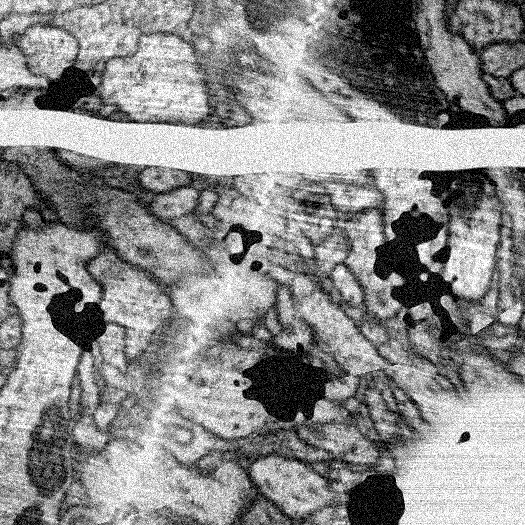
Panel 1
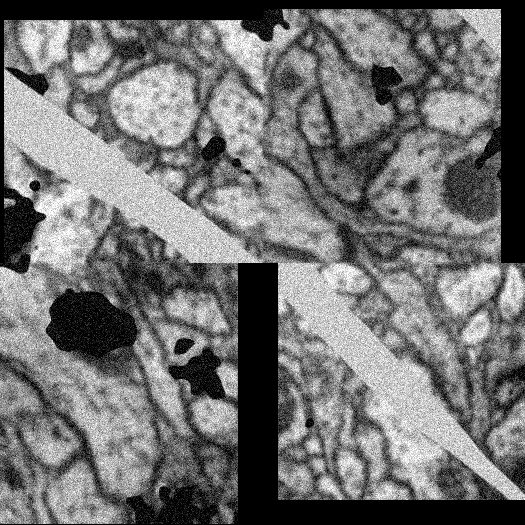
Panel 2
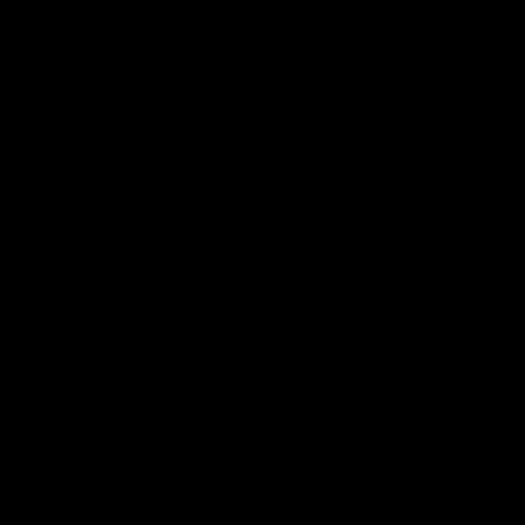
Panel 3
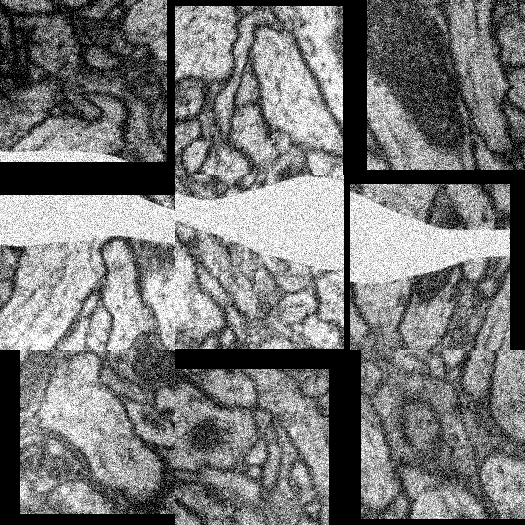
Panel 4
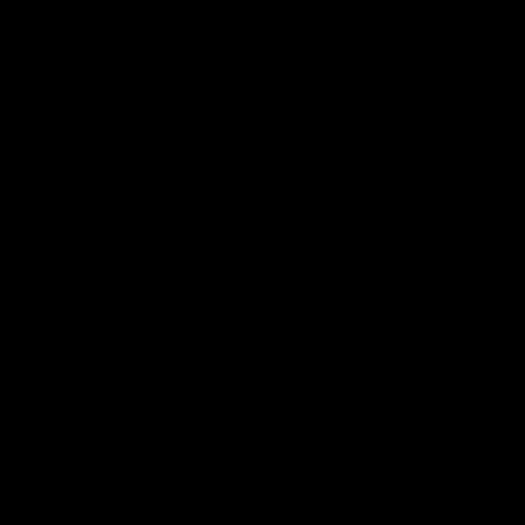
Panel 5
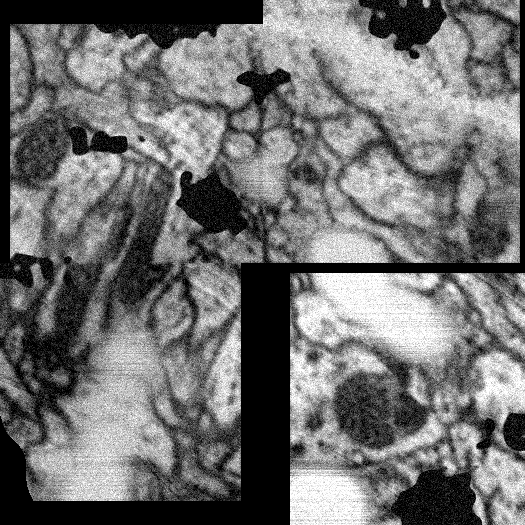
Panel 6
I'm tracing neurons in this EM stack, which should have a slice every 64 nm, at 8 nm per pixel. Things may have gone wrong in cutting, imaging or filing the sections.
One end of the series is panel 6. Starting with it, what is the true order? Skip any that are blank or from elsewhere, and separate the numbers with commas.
6, 2, 4, 1

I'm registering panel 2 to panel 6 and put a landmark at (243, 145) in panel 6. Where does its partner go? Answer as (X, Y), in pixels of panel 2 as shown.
(174, 179)

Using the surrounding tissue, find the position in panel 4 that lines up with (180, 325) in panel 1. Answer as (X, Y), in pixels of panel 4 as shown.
(154, 331)

